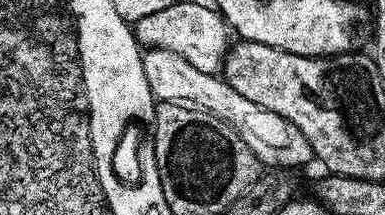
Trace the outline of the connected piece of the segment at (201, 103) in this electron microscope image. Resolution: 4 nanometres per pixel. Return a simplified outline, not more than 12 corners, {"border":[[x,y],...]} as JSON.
{"border":[[178,54],[142,55],[163,103],[212,113],[267,169],[313,161],[298,127]]}

